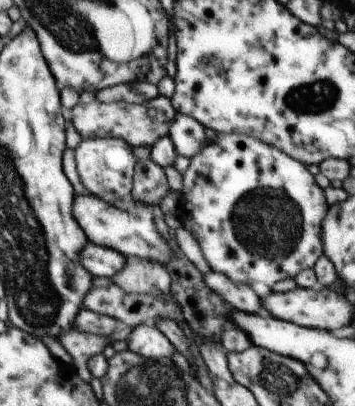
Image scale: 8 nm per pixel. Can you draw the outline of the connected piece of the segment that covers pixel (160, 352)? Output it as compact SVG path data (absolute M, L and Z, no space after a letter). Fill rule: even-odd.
M150 323L132 327L124 348L149 360L170 358L176 352L168 338Z

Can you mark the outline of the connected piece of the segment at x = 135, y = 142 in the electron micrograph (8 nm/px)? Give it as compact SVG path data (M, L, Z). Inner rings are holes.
M157 95L147 102L134 105L128 102L100 103L95 98L88 104L75 104L70 106L71 124L81 139L118 138L123 139L129 146L149 147L159 141L161 137L168 136L168 128L175 120L176 109L170 99Z

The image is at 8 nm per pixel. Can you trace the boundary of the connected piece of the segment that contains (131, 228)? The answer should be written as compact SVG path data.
M85 193L76 196L72 214L81 230L88 236L89 243L112 248L127 257L157 261L163 266L176 257L169 242L155 230L151 211L145 205L133 203L130 208L120 208Z

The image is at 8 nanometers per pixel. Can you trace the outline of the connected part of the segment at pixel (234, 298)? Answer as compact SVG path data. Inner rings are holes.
M212 271L202 274L205 286L215 291L224 300L227 306L239 312L249 314L264 313L261 308L260 298L253 293L249 285L233 282L224 274Z

